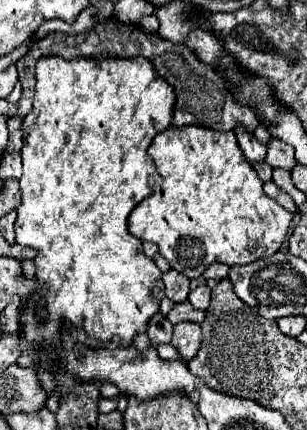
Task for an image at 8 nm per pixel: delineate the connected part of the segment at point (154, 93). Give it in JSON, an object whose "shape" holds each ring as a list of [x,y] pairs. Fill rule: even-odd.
{"shape":[[[40,57],[40,61],[36,63],[36,95],[34,95],[34,105],[32,111],[24,117],[24,147],[22,147],[22,165],[24,165],[24,175],[20,179],[20,191],[22,191],[22,203],[16,209],[18,211],[18,219],[16,219],[16,243],[32,247],[38,251],[38,257],[34,259],[38,273],[36,277],[40,281],[46,283],[46,289],[50,293],[34,293],[32,299],[28,301],[28,305],[24,307],[24,331],[28,333],[26,339],[34,343],[34,361],[40,365],[38,369],[38,377],[44,389],[54,391],[54,387],[60,389],[60,393],[64,395],[74,383],[78,383],[74,377],[66,375],[64,371],[64,357],[62,357],[62,349],[60,349],[60,325],[62,321],[70,321],[72,323],[72,335],[76,337],[78,345],[88,345],[88,347],[104,347],[104,349],[116,349],[116,347],[128,347],[132,345],[132,337],[138,331],[146,331],[146,325],[150,321],[150,317],[158,311],[160,301],[164,299],[164,283],[162,283],[162,273],[156,269],[156,265],[146,259],[144,251],[142,251],[142,241],[136,239],[134,235],[128,233],[128,215],[130,211],[148,195],[158,193],[158,183],[156,183],[156,165],[152,161],[152,157],[148,155],[148,147],[152,143],[152,139],[156,137],[156,133],[168,129],[172,125],[172,101],[176,99],[176,95],[172,93],[172,87],[168,85],[168,81],[160,81],[160,77],[156,77],[156,69],[152,69],[152,61],[144,61],[144,57],[134,57],[134,59],[122,59],[122,57],[108,57],[104,61],[100,59],[84,59],[78,57],[76,61],[64,61],[62,57]]]}

